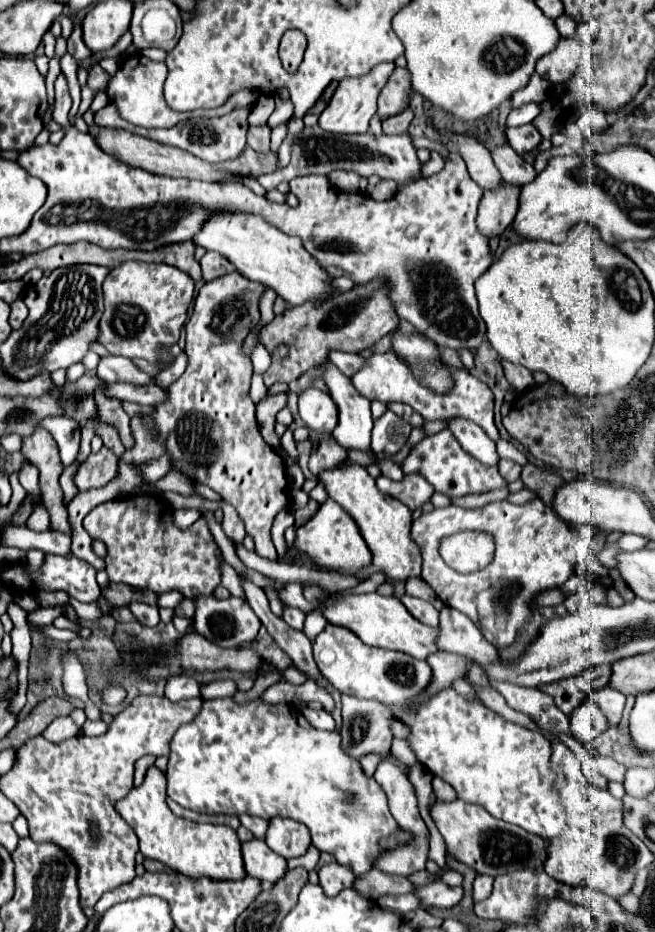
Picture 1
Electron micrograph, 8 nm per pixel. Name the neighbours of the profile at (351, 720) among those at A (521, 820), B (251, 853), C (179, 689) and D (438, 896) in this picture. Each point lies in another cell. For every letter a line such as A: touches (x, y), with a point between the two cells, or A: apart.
A: touches (373, 700)
B: apart
C: apart
D: apart

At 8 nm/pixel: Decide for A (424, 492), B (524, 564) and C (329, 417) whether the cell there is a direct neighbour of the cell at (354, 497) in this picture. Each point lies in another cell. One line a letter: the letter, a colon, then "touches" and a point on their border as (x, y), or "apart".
A: touches (392, 495)
B: touches (417, 547)
C: apart

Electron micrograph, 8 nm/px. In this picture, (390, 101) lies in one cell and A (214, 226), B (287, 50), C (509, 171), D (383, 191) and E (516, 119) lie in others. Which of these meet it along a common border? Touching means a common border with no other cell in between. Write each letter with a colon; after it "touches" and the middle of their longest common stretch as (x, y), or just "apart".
A: apart
B: apart
C: apart
D: apart
E: apart

